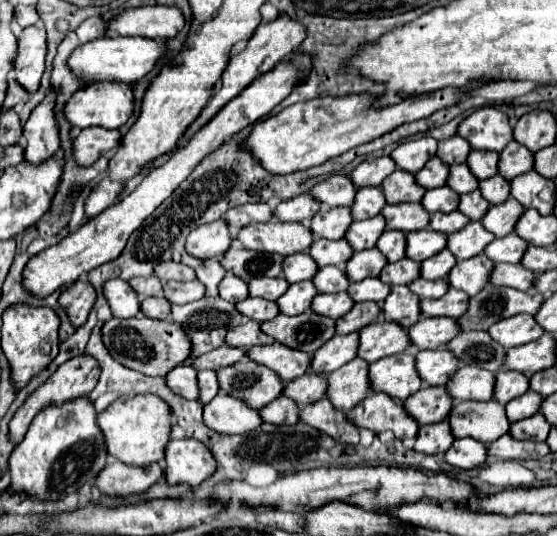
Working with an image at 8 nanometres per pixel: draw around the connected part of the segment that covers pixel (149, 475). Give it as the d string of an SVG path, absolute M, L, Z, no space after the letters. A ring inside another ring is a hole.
M113 462L105 466L97 476L97 486L109 496L129 496L141 494L163 478L163 468L151 464L147 468L125 466L123 462Z

